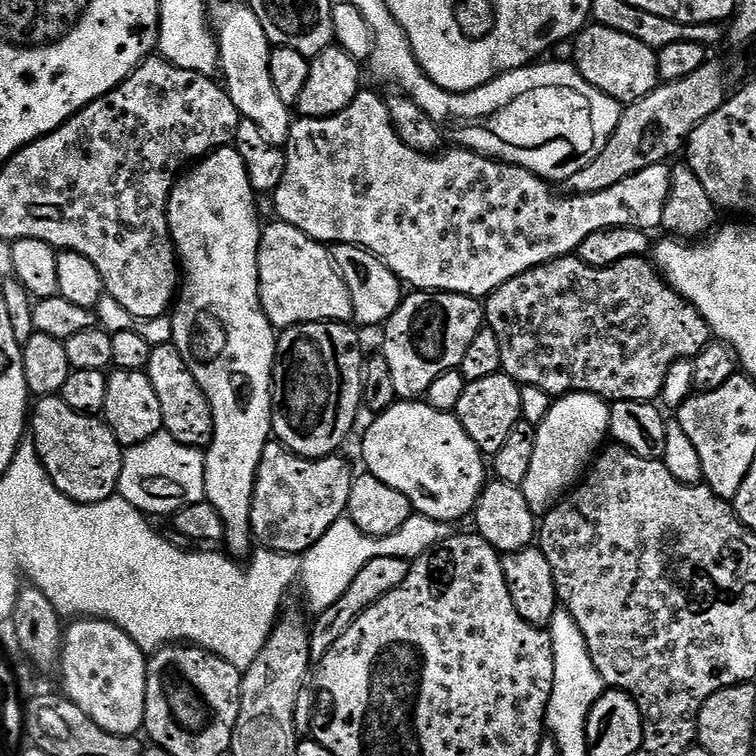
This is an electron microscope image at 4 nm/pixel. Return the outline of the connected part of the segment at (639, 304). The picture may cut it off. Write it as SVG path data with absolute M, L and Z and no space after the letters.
M575 255L563 256L560 260L551 260L537 268L526 270L526 274L518 274L518 278L510 278L498 290L494 290L486 297L483 305L486 317L486 327L494 330L494 338L498 338L498 347L502 349L502 370L523 386L538 386L538 390L546 390L549 396L559 398L566 396L570 392L585 392L599 396L605 402L615 402L618 400L643 400L645 402L655 401L656 395L664 388L664 383L668 380L668 371L675 366L679 360L691 361L710 342L710 329L703 320L700 313L684 299L678 292L673 292L671 284L665 282L654 271L654 264L651 259L643 255L627 256L625 260L620 260L616 264L611 264L605 268L591 268Z

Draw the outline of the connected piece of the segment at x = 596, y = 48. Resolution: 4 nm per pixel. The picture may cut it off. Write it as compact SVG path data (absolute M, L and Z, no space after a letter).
M589 23L575 37L576 60L574 67L590 86L602 90L610 98L619 100L621 105L633 104L635 100L646 98L657 88L660 71L656 69L656 52L650 46L630 38L630 34L618 34L616 30L606 30L606 26Z

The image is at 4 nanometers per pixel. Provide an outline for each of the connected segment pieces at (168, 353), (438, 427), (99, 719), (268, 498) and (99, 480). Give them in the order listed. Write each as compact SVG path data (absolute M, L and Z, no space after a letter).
M171 343L157 344L150 354L147 369L150 382L158 394L158 402L162 406L164 419L163 431L171 434L178 442L191 448L203 449L212 441L212 411L206 394L194 382L190 370Z
M406 400L392 404L373 420L376 421L364 432L364 464L371 476L386 482L386 486L394 486L398 494L406 494L413 509L421 516L453 522L475 513L476 503L490 472L484 453L474 446L474 441L462 430L455 414L434 410L427 402Z
M76 618L72 624L63 629L60 646L58 673L64 683L63 695L72 700L102 730L119 736L136 736L144 727L146 714L146 674L148 673L148 656L141 650L134 638L126 634L116 624L108 620L95 618Z
M270 442L262 450L252 495L250 522L255 543L261 549L281 552L284 556L300 556L308 552L318 542L318 538L322 538L322 534L326 534L326 530L330 530L330 526L334 526L334 522L347 513L353 479L354 471L340 454L305 458L288 451L279 442Z
M59 395L41 396L30 412L30 439L54 486L77 504L97 504L117 495L125 449L114 438L103 419L70 410L70 406L66 406L66 402L62 402Z

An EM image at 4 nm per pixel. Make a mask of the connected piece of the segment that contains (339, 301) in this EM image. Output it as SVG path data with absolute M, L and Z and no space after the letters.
M283 222L275 223L261 231L258 254L260 308L273 328L283 330L295 324L351 321L350 290L346 290L346 282L332 261L331 251L302 230Z

